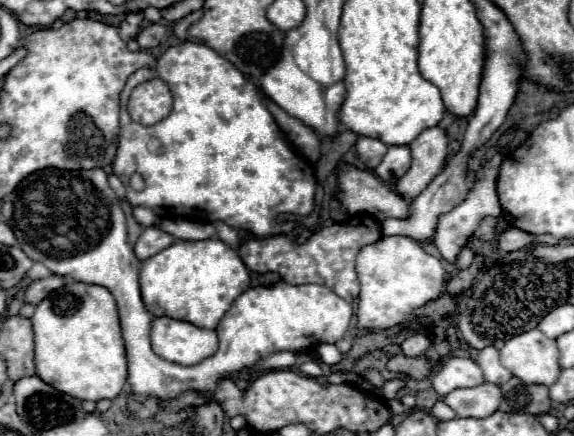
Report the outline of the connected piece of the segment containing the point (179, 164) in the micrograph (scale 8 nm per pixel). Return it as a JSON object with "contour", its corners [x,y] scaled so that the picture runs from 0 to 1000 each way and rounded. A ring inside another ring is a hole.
{"contour":[[[324,94],[296,108],[275,135],[272,158],[254,154],[226,172],[209,218],[209,310],[195,388],[216,420],[226,470],[265,479],[282,502],[338,498],[338,507],[387,507],[415,530],[432,530],[443,544],[474,544],[509,534],[516,507],[509,507],[505,493],[533,498],[547,484],[547,383],[540,369],[516,356],[502,333],[495,305],[460,236],[460,209],[432,186],[404,144],[394,144],[394,135],[352,99]],[[268,177],[293,190],[303,222],[303,245],[289,273],[254,291],[226,273],[220,236],[233,200]],[[233,397],[251,406],[254,429],[247,438],[233,438],[223,424]]]}

